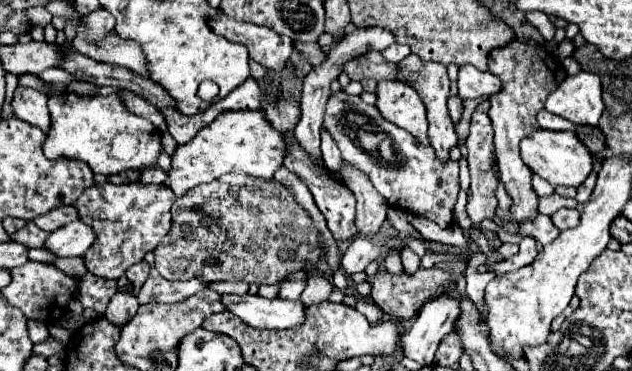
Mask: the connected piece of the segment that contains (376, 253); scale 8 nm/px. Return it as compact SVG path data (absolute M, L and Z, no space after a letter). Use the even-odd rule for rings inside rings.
M352 239L350 247L344 251L342 255L342 269L346 275L352 275L356 271L364 271L366 265L370 261L378 261L381 263L386 255L385 249L386 239L379 240L377 243L372 243L368 239Z

